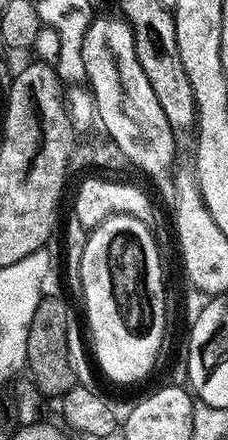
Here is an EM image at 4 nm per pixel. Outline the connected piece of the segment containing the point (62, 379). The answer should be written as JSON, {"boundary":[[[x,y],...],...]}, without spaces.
{"boundary":[[[39,302],[34,318],[31,319],[30,334],[27,336],[27,367],[45,397],[62,398],[70,389],[76,387],[78,377],[72,356],[80,352],[80,332],[82,336],[81,321],[70,302],[64,306],[62,302],[60,304]]]}

